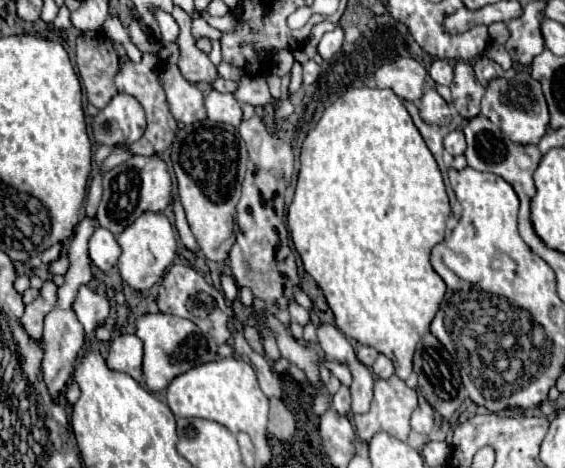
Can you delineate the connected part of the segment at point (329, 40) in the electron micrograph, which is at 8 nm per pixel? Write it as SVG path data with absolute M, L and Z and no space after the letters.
M336 26L336 30L328 32L322 36L320 44L318 44L318 54L326 60L326 58L332 58L340 46L342 46L342 40L344 40L344 30L340 26Z

